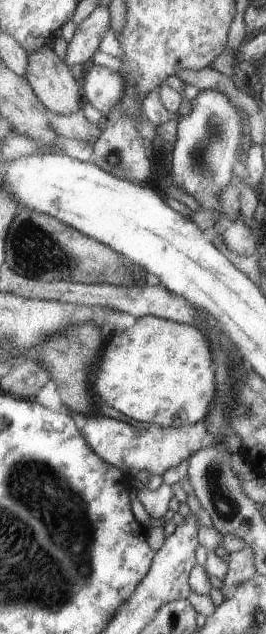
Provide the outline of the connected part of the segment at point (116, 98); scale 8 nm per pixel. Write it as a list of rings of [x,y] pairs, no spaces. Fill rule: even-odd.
[[[91,61],[85,65],[87,74],[82,80],[84,102],[89,102],[101,115],[107,116],[124,97],[126,81],[111,68],[104,68]]]

